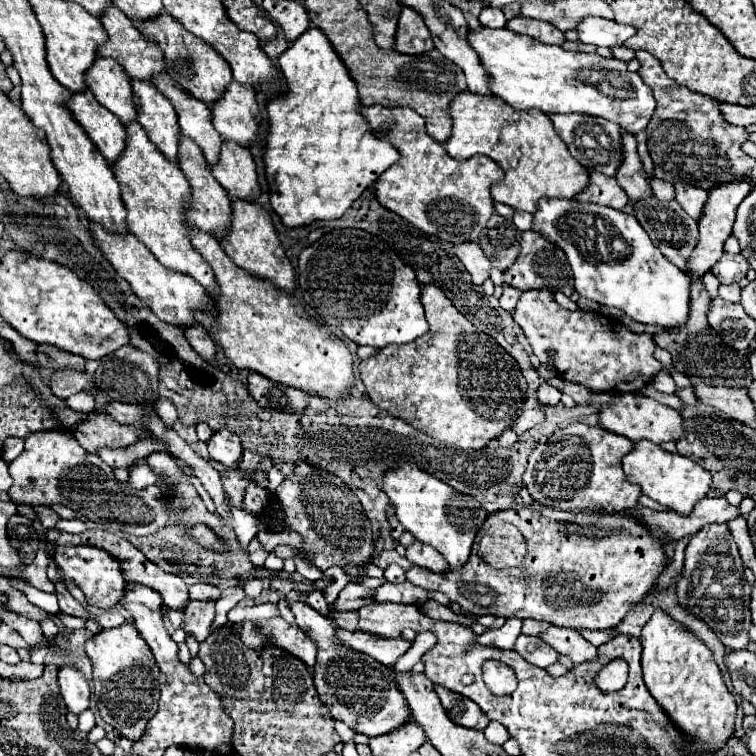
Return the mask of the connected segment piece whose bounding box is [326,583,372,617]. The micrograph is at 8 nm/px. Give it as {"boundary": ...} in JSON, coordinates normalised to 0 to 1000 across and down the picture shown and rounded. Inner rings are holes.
{"boundary":[[[460,771],[450,782],[444,798],[434,803],[434,813],[431,816],[439,816],[442,808],[466,808],[466,806],[476,806],[476,803],[481,803],[487,798],[492,798],[492,782],[484,779],[484,776],[476,776],[471,771]]]}

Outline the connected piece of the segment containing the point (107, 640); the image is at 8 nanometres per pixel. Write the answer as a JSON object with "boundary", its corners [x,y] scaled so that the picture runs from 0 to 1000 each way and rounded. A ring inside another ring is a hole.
{"boundary":[[[161,824],[159,829],[135,832],[114,851],[114,864],[124,880],[124,919],[132,948],[148,959],[159,972],[172,980],[183,980],[190,972],[193,956],[201,951],[212,903],[204,866],[193,848],[183,840],[177,824]]]}

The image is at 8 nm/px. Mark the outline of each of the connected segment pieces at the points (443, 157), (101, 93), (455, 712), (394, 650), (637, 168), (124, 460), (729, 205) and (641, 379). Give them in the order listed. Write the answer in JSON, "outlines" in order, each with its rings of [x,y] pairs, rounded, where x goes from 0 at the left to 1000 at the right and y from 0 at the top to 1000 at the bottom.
{"outlines":[[[[479,142],[492,173],[513,184],[529,200],[529,210],[500,234],[497,261],[516,279],[550,298],[556,306],[577,311],[598,324],[632,319],[638,300],[653,282],[648,247],[667,237],[667,226],[643,205],[603,213],[590,197],[563,176],[563,160],[542,142]]],[[[127,78],[114,94],[114,112],[124,128],[161,163],[180,160],[175,107],[151,78]]],[[[574,909],[585,935],[590,938],[593,948],[611,959],[611,962],[619,962],[619,964],[640,964],[648,951],[643,951],[643,943],[635,940],[635,935],[630,930],[624,930],[622,925],[616,925],[614,919],[606,919],[606,917],[598,917],[587,909]]],[[[444,832],[444,845],[455,856],[468,856],[468,861],[476,861],[481,866],[489,866],[492,872],[503,874],[505,880],[516,882],[524,877],[524,872],[540,861],[542,851],[534,848],[532,843],[524,845],[511,845],[503,840],[489,840],[481,835],[458,835],[458,832]]],[[[823,173],[823,179],[825,179],[825,216],[815,229],[815,239],[831,255],[833,266],[841,269],[841,263],[862,261],[860,234],[854,231],[854,226],[849,226],[849,213],[844,210],[841,202],[839,179],[831,173]]],[[[209,578],[183,583],[164,594],[132,594],[130,604],[135,604],[138,612],[143,612],[148,620],[153,620],[153,618],[172,620],[175,612],[183,612],[183,607],[190,607],[193,602],[198,602],[204,597],[220,597],[220,589]]],[[[979,237],[979,239],[960,242],[960,245],[939,250],[937,269],[931,274],[929,290],[923,292],[923,303],[926,303],[923,324],[921,324],[921,329],[918,329],[918,335],[913,337],[913,345],[910,345],[910,358],[915,358],[918,366],[929,366],[958,337],[958,319],[968,311],[968,295],[971,295],[974,274],[976,274],[976,269],[981,269],[987,255],[992,255],[992,250],[995,250],[995,242],[989,242],[987,237]]],[[[722,382],[693,385],[680,409],[680,425],[690,433],[714,480],[722,483],[722,464],[733,462],[735,472],[730,485],[735,493],[743,501],[767,507],[786,520],[841,520],[854,509],[854,504],[876,491],[876,480],[865,472],[868,454],[860,443],[836,440],[786,411],[751,411],[741,406],[733,396],[733,388]]]]}

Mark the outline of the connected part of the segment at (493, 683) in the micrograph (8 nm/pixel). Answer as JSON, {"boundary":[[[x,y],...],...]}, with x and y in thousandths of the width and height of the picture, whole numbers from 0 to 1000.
{"boundary":[[[643,874],[638,880],[638,890],[640,890],[640,903],[643,909],[653,909],[653,911],[664,911],[664,909],[683,909],[683,893],[680,885],[667,880],[664,874]]]}

